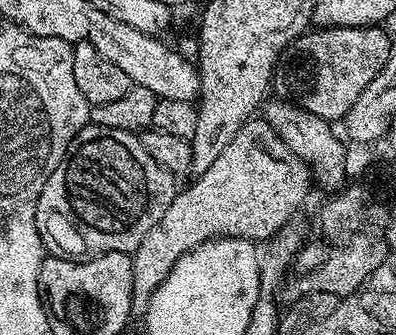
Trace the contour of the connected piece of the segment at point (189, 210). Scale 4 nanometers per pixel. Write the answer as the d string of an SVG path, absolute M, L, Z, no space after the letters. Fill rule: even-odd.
M254 117L250 122L243 123L242 128L232 137L228 149L212 161L212 166L203 175L197 176L187 187L183 186L175 195L172 205L164 209L164 217L152 225L148 237L140 241L140 245L132 252L134 264L132 265L132 293L134 294L134 311L145 312L150 303L150 298L155 289L172 273L176 261L190 251L196 249L201 243L208 242L209 239L248 239L251 241L265 241L271 239L277 231L291 222L294 215L302 207L302 202L306 199L306 194L312 188L312 176L310 168L304 160L296 157L288 145L280 136L270 128L270 124L265 118Z

